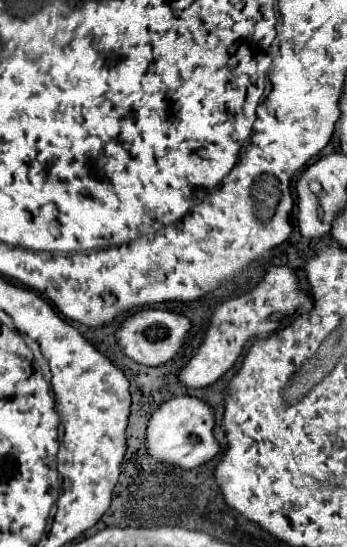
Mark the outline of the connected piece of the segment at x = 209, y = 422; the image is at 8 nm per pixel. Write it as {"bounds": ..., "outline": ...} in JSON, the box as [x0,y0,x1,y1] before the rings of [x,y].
{"bounds":[145,395,219,469],"outline":[[[183,395],[173,397],[159,405],[159,409],[151,415],[145,431],[145,449],[147,455],[165,465],[181,467],[181,469],[195,469],[219,453],[219,443],[213,435],[213,409],[203,403],[201,399]]]}

